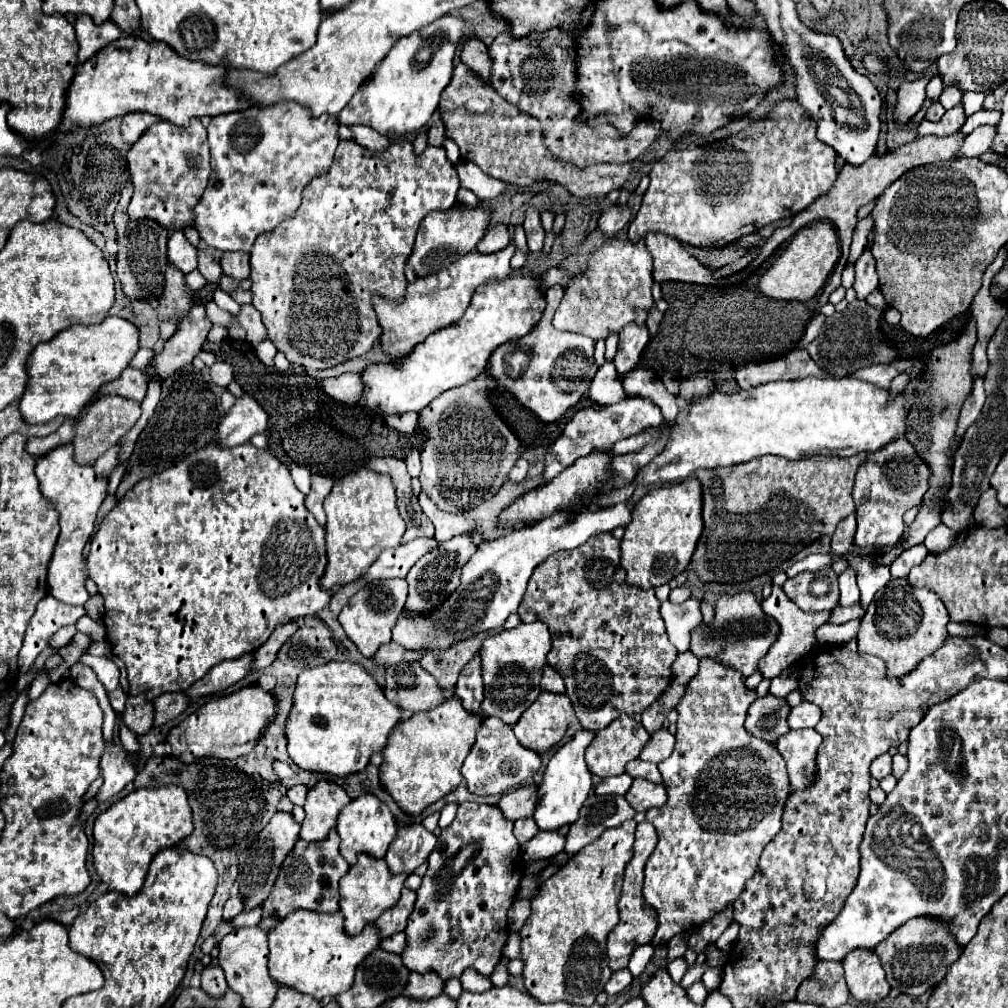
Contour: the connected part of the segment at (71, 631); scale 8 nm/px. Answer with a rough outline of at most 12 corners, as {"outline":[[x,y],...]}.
{"outline":[[75,625],[61,628],[49,641],[49,646],[60,648],[71,641]]}

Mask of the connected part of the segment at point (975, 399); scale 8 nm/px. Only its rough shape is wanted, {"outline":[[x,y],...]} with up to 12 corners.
{"outline":[[983,377],[973,379],[969,397],[963,401],[955,441],[979,417],[985,403]]}

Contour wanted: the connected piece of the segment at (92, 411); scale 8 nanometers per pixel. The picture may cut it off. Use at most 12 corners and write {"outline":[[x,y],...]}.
{"outline":[[95,399],[77,423],[75,461],[93,465],[135,425],[141,405]]}

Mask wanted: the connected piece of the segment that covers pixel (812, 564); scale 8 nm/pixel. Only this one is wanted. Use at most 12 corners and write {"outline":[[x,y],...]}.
{"outline":[[809,555],[793,563],[785,573],[817,571],[831,565],[829,555]]}

